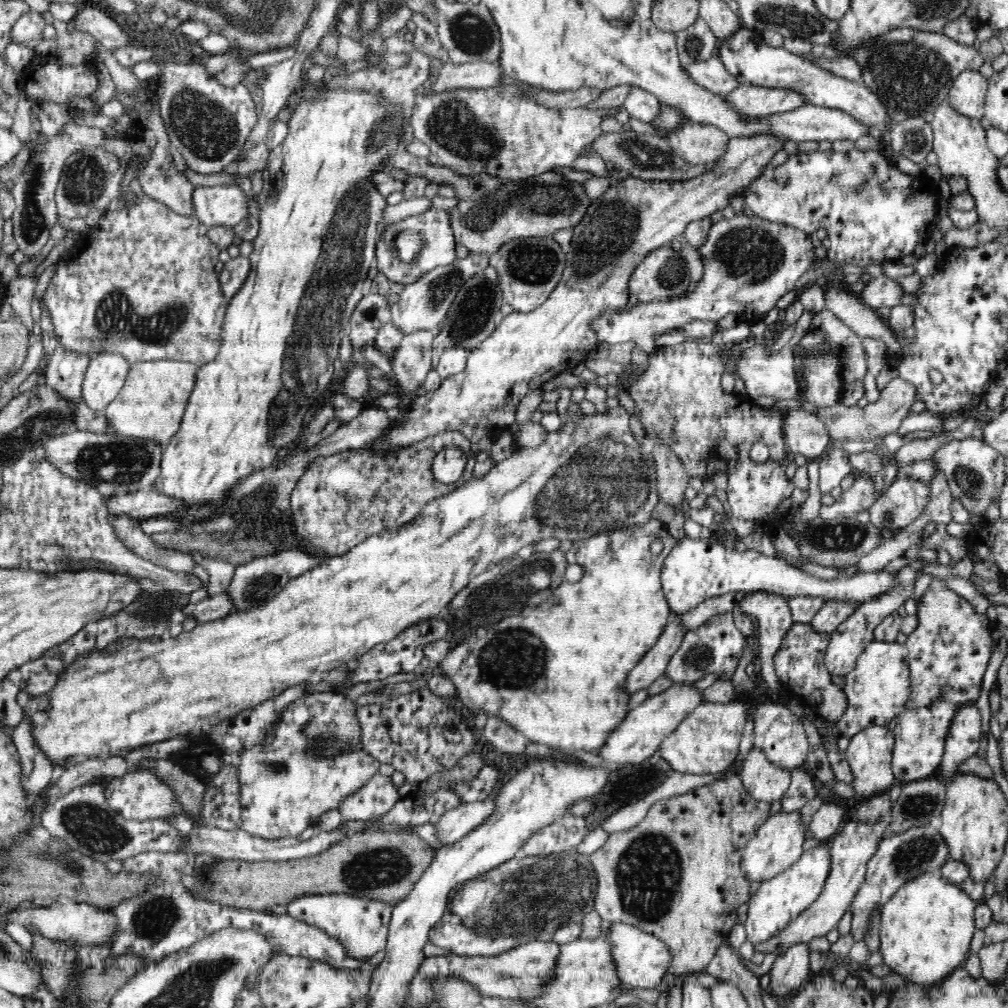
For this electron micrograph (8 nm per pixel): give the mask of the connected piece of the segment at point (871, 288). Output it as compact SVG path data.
M885 275L872 278L862 292L858 294L861 301L871 309L888 307L890 309L902 305L905 292L897 280L891 280Z

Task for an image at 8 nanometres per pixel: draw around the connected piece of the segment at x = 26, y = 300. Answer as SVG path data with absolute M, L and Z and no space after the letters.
M24 276L10 282L3 282L6 292L4 292L4 302L9 303L15 313L22 319L22 323L30 330L32 335L33 318L31 314L32 299L38 288L37 278Z

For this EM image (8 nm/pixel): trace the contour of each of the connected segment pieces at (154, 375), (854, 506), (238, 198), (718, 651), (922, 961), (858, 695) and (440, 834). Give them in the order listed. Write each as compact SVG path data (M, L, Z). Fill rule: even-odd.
M168 359L132 364L122 390L104 410L110 429L122 436L168 445L182 422L198 370L194 364Z
M860 472L860 476L855 479L855 483L843 491L840 497L830 506L822 505L820 508L820 516L823 520L831 520L837 517L851 518L858 515L859 512L869 510L871 504L876 500L874 496L873 482L865 472Z
M238 185L196 187L192 192L194 216L206 227L235 227L248 216L248 197Z
M731 611L709 618L702 626L686 631L682 644L672 654L665 670L673 684L692 684L702 680L708 674L720 674L721 680L731 680L744 650L745 637L734 625Z
M939 869L909 880L880 910L878 951L883 963L918 987L939 983L970 954L976 905L958 884L944 880Z
M872 641L858 656L854 670L846 676L843 691L848 701L846 713L838 722L841 736L852 739L858 732L871 725L887 726L904 712L904 705L911 696L910 669L907 648L894 642Z
M486 799L471 803L460 803L460 806L446 811L434 825L438 842L450 845L458 842L473 828L482 824L497 808L494 801Z

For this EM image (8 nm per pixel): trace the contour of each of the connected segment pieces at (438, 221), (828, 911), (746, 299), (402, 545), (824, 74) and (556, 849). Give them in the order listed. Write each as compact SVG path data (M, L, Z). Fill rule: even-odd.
M431 206L418 216L408 216L390 224L384 233L380 233L377 243L378 271L384 273L391 284L409 285L438 266L453 266L457 260L456 243L448 216L448 210Z
M885 817L876 824L858 824L850 822L842 828L842 832L832 837L830 874L826 879L822 892L818 898L805 908L794 920L791 920L786 928L772 935L768 940L753 944L756 952L770 954L781 948L781 953L800 942L810 942L816 936L824 936L838 926L838 921L844 916L846 908L850 906L856 896L862 882L864 882L868 860L876 854L878 844L884 836L888 836L887 826L891 825L891 818Z
M734 215L730 219L722 219L712 224L705 244L698 250L704 264L704 276L696 286L690 288L682 297L668 301L652 303L638 302L632 308L603 313L598 319L590 322L590 327L598 340L604 344L618 344L618 342L635 342L640 350L649 354L657 350L655 339L665 332L682 330L691 320L712 320L717 322L727 314L736 314L748 324L762 321L764 315L776 308L777 301L788 292L795 290L796 282L816 262L815 248L811 236L790 227L790 225L770 222L760 217L749 218L746 215Z
M622 406L614 407L607 413L596 411L594 415L584 415L577 421L568 419L562 424L559 430L547 432L546 440L536 447L515 447L509 458L496 463L482 478L473 477L461 487L455 488L452 492L440 498L429 500L422 508L422 512L415 516L414 520L403 524L395 531L386 531L377 535L369 536L360 544L353 546L342 556L328 557L318 566L311 568L304 574L289 580L286 586L278 592L274 598L266 601L266 604L250 610L230 612L220 619L197 624L191 631L182 631L176 637L168 635L154 640L138 639L136 637L121 637L110 643L106 650L94 648L86 655L79 656L75 663L59 678L56 686L34 701L32 707L24 708L27 718L33 725L33 736L39 748L50 760L52 765L59 764L64 768L83 760L72 760L74 756L88 756L94 759L100 754L110 752L112 756L138 749L138 746L148 746L158 742L164 742L179 736L186 736L195 732L205 731L212 725L218 725L225 719L236 716L236 714L253 708L256 704L262 704L264 700L278 696L291 686L305 683L310 680L314 672L328 672L338 668L344 663L350 663L356 658L366 654L370 648L390 642L400 632L410 626L441 614L443 609L448 609L452 598L456 598L472 578L480 576L490 564L498 564L506 560L508 556L516 554L523 546L534 545L546 538L558 538L558 540L582 540L600 534L622 530L626 526L646 524L651 520L651 514L659 501L658 489L656 488L656 465L649 446L640 445L632 435L628 427L630 413Z
M741 28L733 36L718 43L717 55L725 69L740 85L762 86L766 88L789 88L805 96L808 105L837 108L851 114L856 120L869 127L890 124L886 107L880 103L876 92L872 92L866 83L840 78L834 73L820 68L808 59L802 58L802 52L770 47L764 44L763 36L757 30Z
M572 814L564 815L554 824L534 832L521 847L521 856L538 856L575 852L587 835L586 822Z

